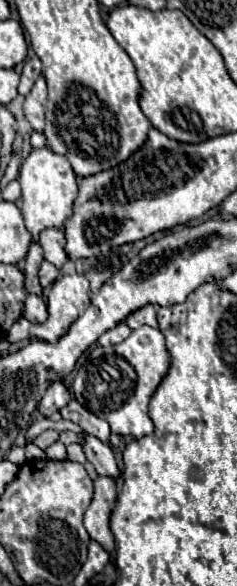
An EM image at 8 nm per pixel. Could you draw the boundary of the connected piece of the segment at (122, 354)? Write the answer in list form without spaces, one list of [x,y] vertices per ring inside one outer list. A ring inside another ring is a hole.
[[[143,325],[131,335],[111,347],[95,347],[91,349],[87,361],[81,365],[73,379],[73,395],[75,399],[95,413],[97,417],[105,419],[115,435],[131,435],[135,439],[151,435],[155,425],[149,417],[149,399],[167,375],[171,365],[171,355],[165,347],[165,337],[159,329]]]

